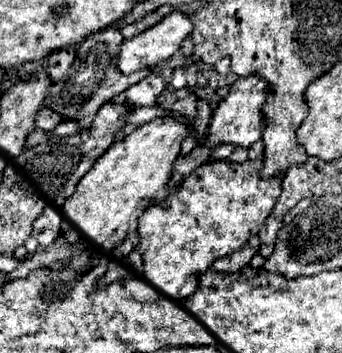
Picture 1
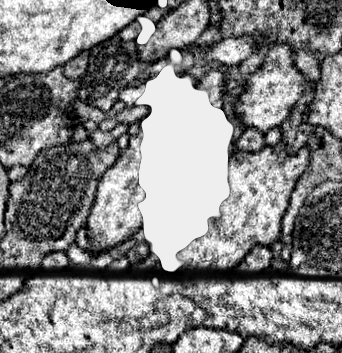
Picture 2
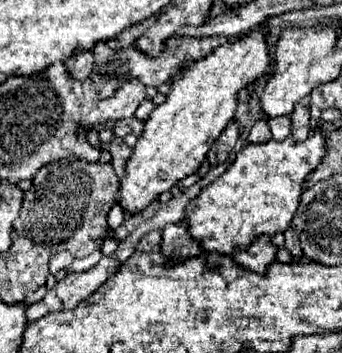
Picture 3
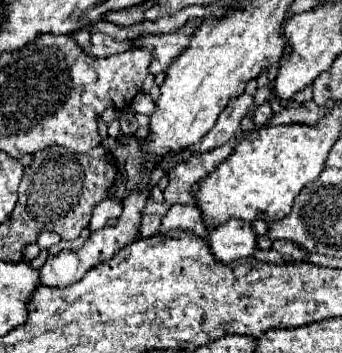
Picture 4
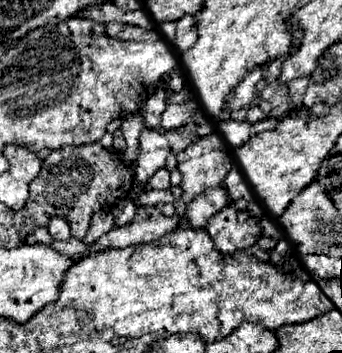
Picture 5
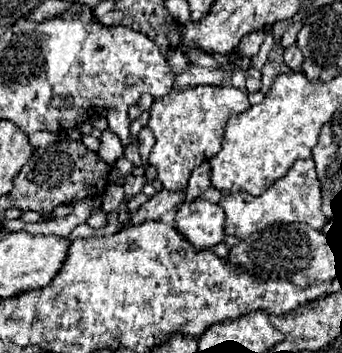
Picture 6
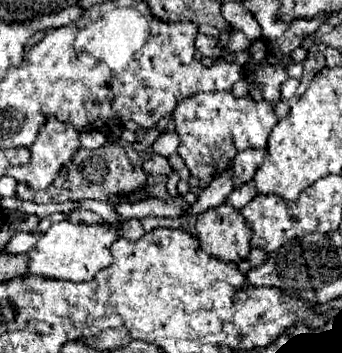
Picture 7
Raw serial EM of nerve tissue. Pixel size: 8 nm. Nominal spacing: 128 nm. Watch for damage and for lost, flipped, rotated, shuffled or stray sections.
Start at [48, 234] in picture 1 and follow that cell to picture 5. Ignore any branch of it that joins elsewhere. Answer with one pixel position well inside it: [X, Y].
[57, 227]

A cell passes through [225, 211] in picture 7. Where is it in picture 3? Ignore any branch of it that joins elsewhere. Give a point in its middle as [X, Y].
[263, 252]

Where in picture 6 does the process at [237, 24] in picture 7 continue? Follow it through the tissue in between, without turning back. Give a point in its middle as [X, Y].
[178, 7]

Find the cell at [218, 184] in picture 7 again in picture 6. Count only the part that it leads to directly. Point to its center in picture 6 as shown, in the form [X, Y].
[164, 202]

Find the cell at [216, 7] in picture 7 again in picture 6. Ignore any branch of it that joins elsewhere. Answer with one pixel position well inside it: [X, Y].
[141, 8]

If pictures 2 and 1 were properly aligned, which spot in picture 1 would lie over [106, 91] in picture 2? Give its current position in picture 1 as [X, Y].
[95, 89]

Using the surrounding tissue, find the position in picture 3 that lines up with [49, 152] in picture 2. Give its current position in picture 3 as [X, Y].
[52, 163]

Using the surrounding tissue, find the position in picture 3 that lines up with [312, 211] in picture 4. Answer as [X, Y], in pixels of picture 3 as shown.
[319, 216]

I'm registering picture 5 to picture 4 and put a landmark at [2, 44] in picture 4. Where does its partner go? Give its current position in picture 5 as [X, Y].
[16, 34]

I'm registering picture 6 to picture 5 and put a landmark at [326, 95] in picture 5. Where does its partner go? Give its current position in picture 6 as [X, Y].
[318, 75]

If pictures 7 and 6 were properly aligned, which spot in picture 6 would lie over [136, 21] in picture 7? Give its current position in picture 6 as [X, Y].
[97, 17]

